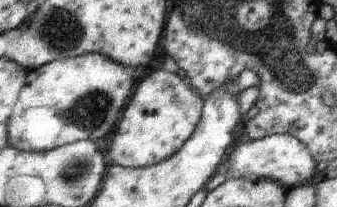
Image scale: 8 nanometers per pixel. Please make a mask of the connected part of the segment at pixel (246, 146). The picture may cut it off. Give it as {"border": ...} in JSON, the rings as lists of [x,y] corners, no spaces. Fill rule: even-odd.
{"border":[[[274,134],[261,140],[237,142],[235,150],[223,160],[227,164],[226,178],[267,178],[285,188],[309,180],[315,174],[317,162],[306,146],[290,134]]]}

